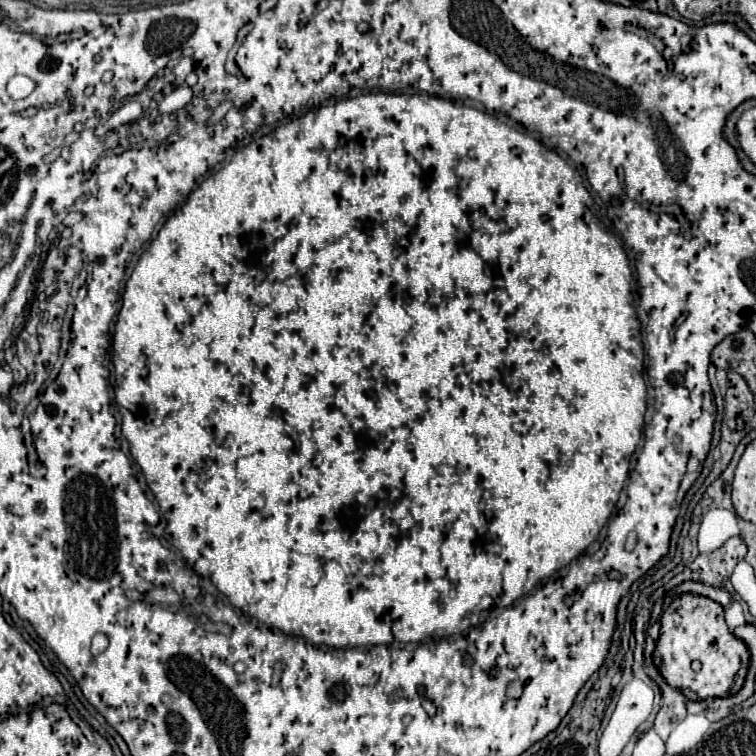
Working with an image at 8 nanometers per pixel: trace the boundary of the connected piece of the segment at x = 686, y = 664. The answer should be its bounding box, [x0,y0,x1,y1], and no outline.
[654,593,750,699]

